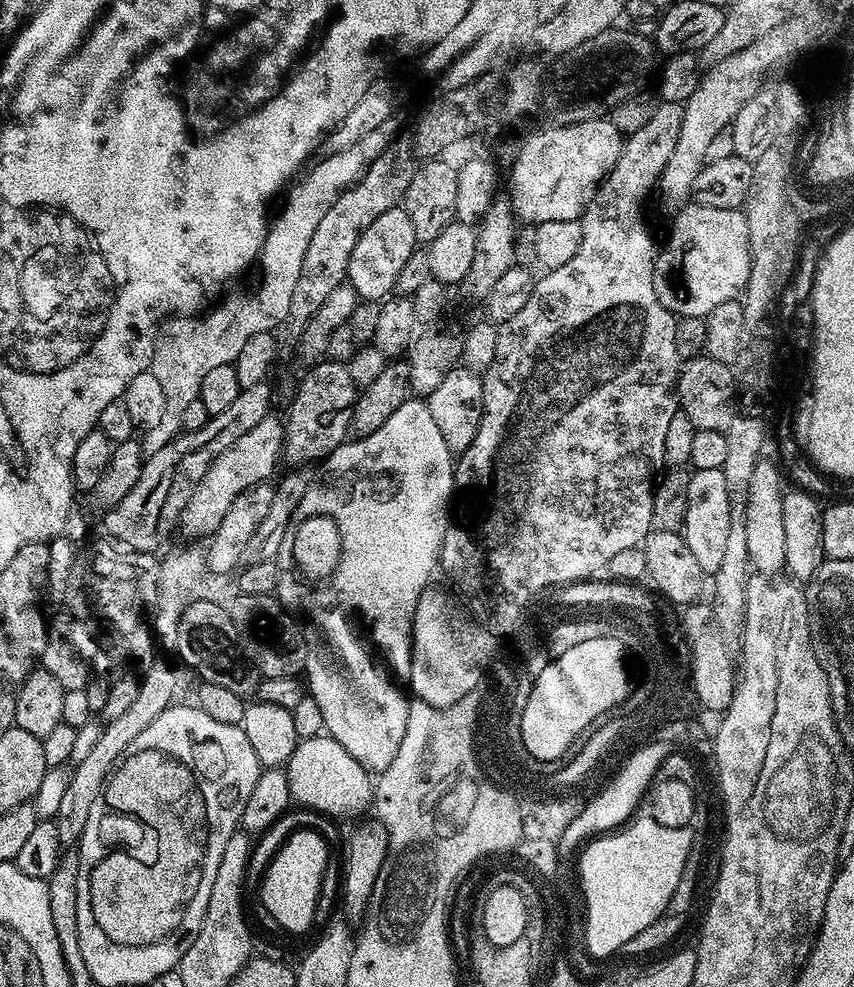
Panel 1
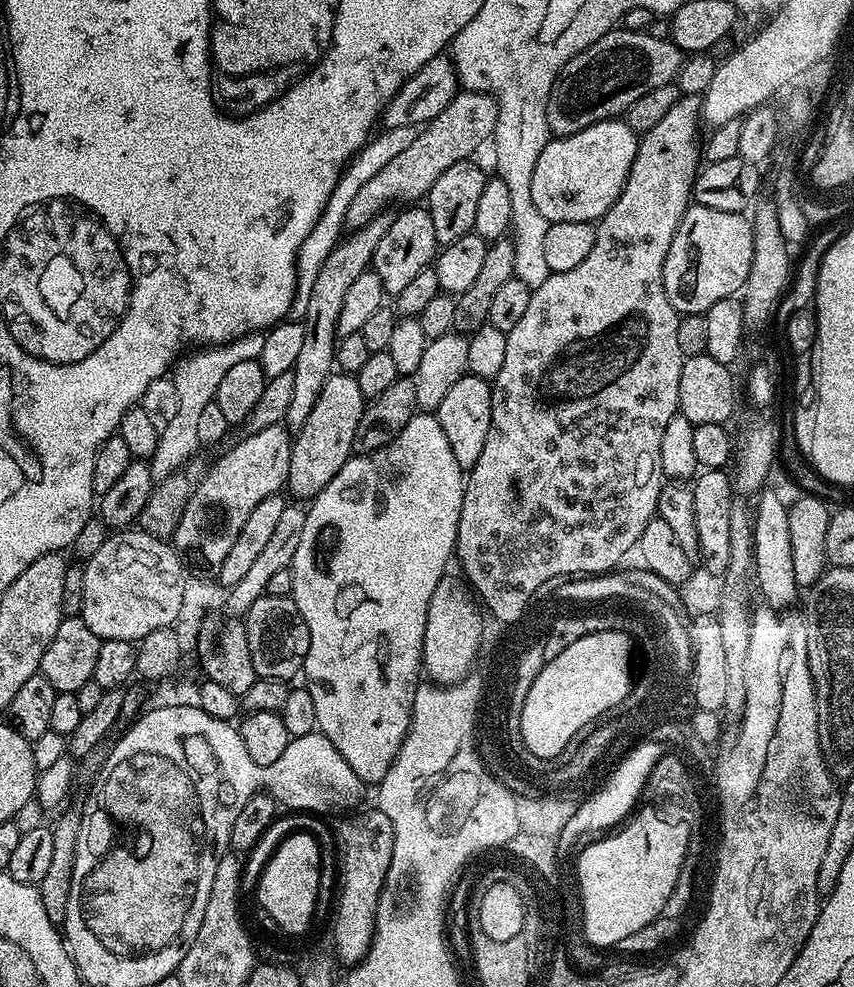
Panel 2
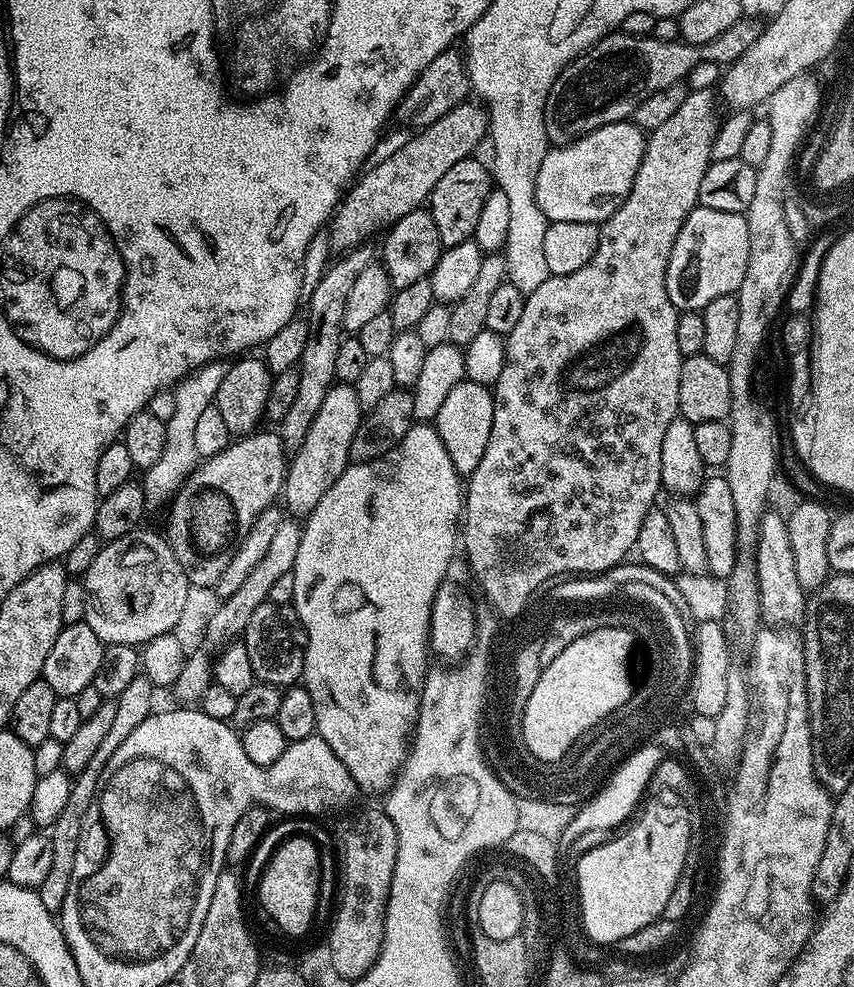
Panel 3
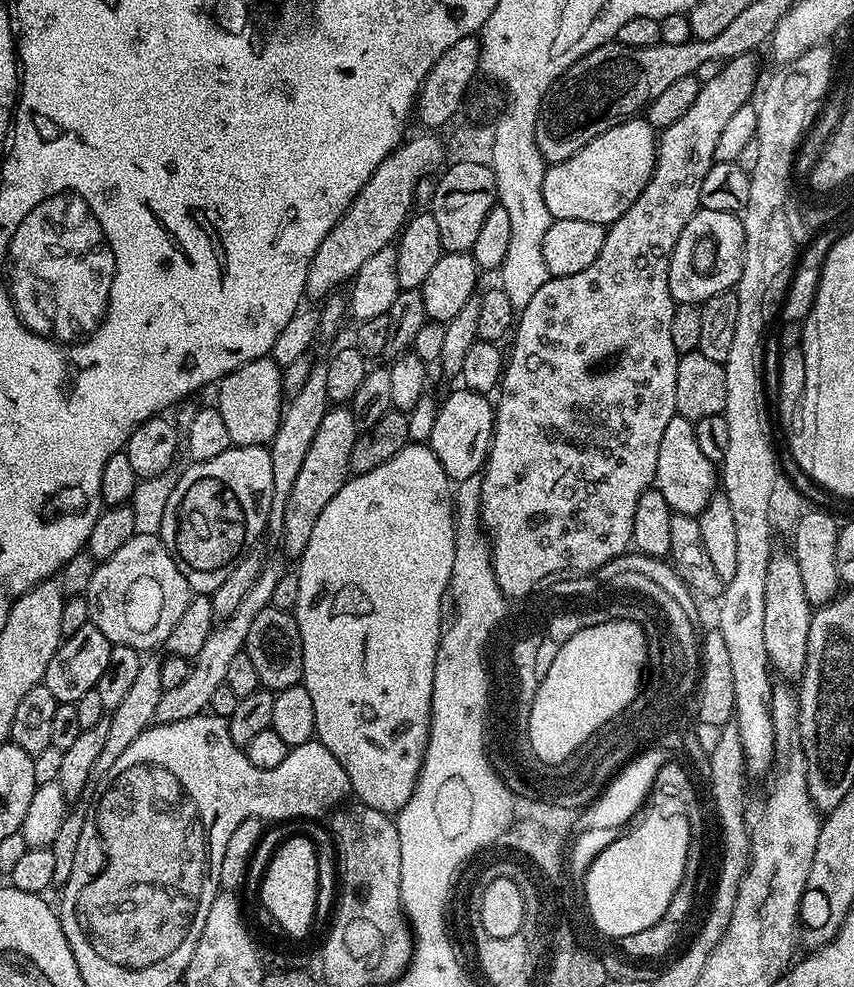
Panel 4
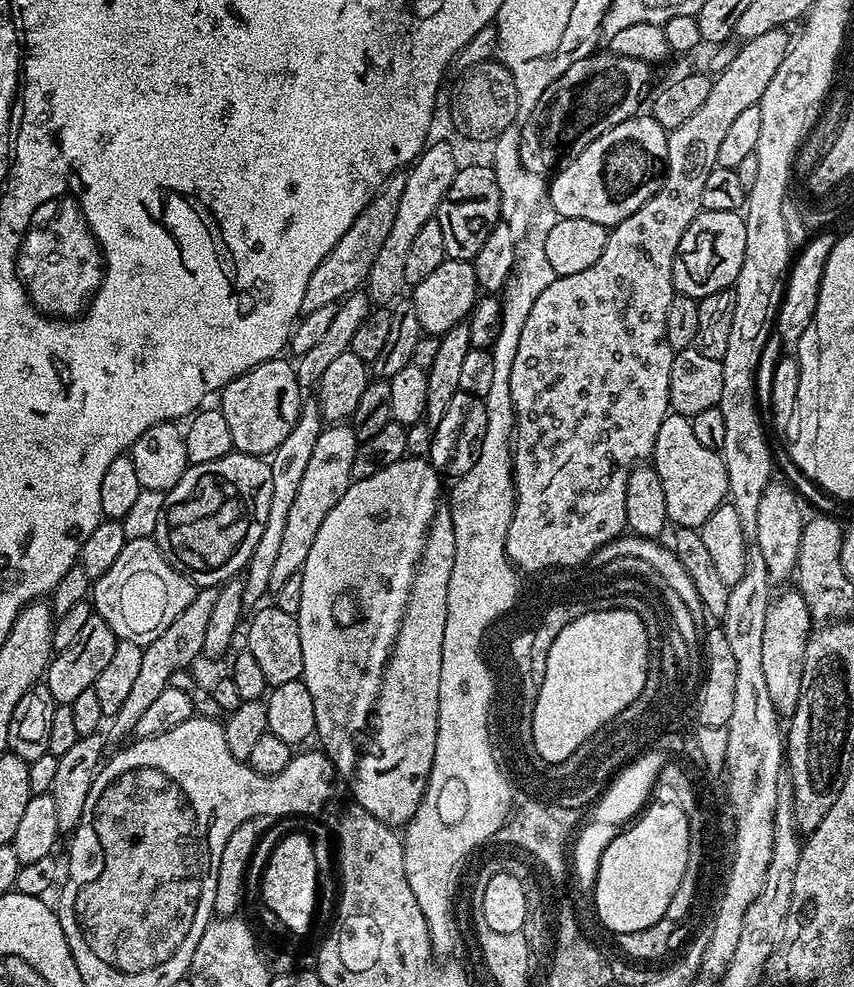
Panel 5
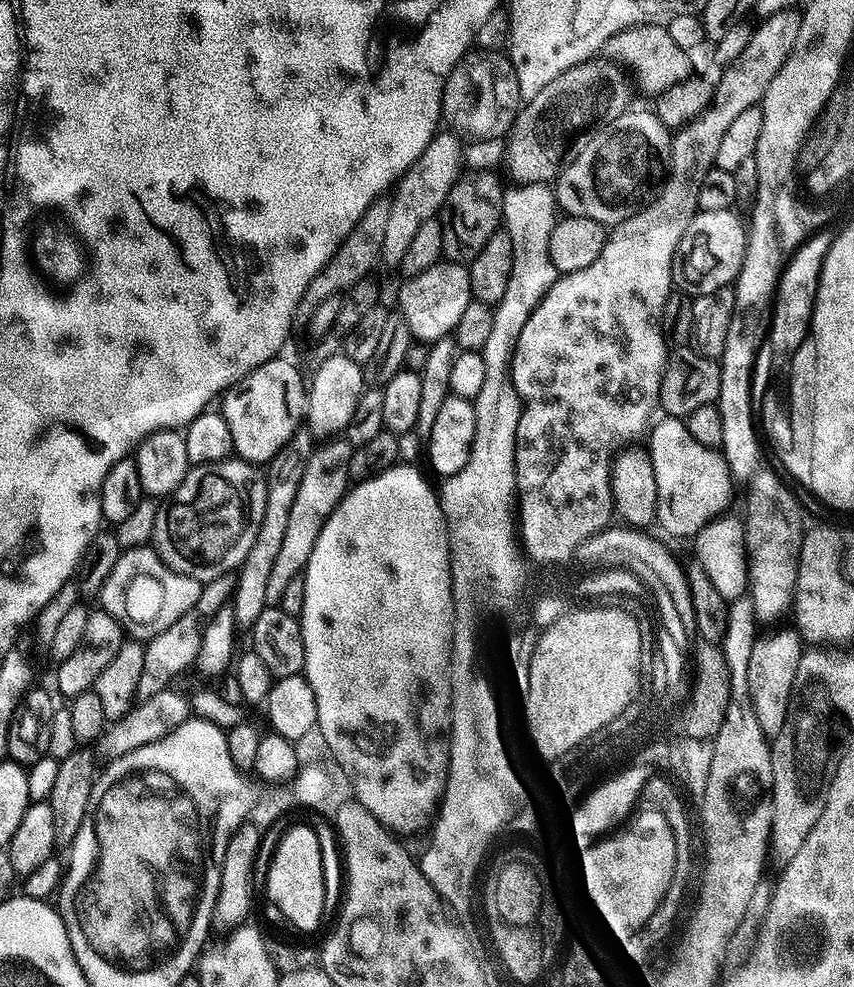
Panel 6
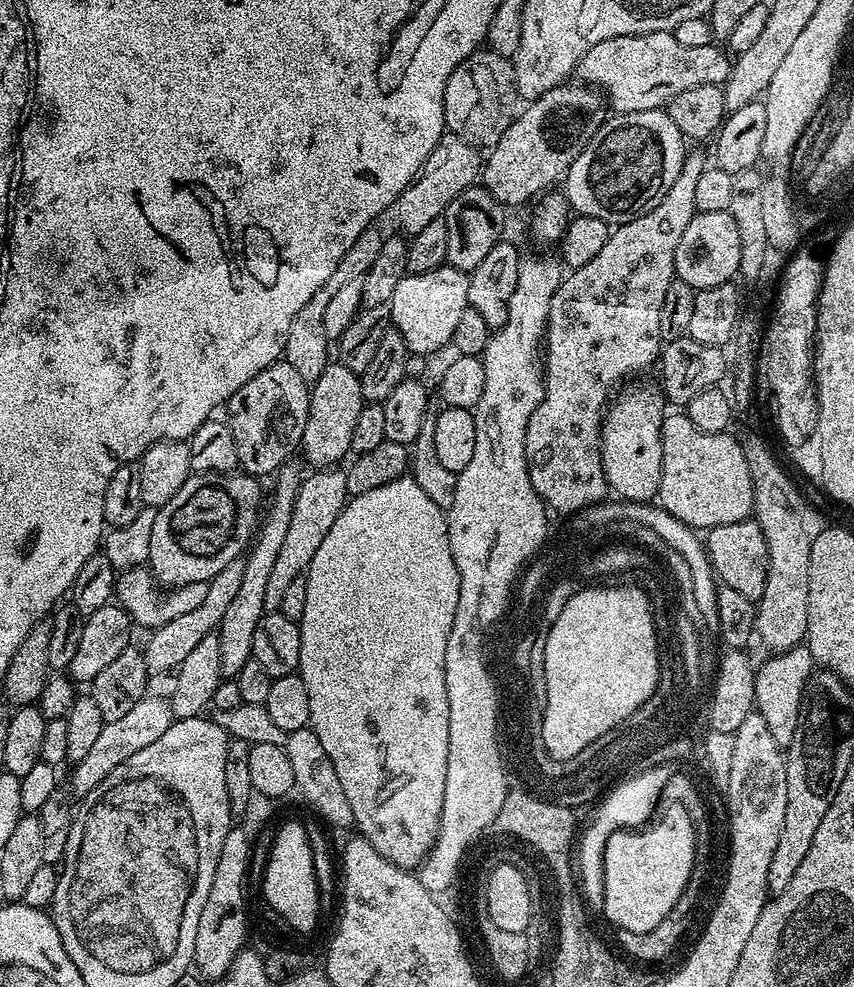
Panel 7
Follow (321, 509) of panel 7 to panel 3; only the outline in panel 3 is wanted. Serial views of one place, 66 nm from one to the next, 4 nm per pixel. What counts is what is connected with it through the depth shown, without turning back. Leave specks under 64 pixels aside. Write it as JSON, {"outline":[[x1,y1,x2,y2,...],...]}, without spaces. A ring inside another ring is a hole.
{"outline":[[337,383,328,389,326,399,322,401,322,410,318,410,314,422,310,422,310,430,306,430,306,438,302,438,302,446,295,449,296,456,287,461,282,489,282,504,287,515,292,518,306,518,322,502,322,494,338,482,350,463,350,442,354,442,354,434,362,419,362,409,356,397,356,389,351,383]]}

